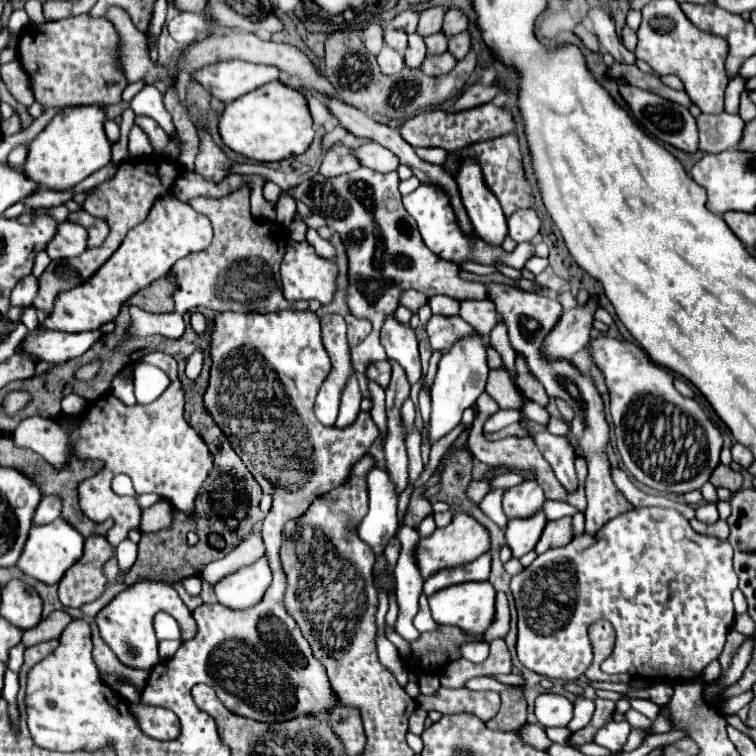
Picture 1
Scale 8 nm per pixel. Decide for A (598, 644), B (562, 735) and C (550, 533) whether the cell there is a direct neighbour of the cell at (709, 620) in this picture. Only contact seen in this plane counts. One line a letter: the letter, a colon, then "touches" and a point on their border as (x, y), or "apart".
A: touches (609, 654)
B: apart
C: touches (555, 548)

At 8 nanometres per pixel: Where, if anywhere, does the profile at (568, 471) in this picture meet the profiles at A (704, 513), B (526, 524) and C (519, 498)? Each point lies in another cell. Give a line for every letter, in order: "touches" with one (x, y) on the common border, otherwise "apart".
A: apart
B: apart
C: apart

